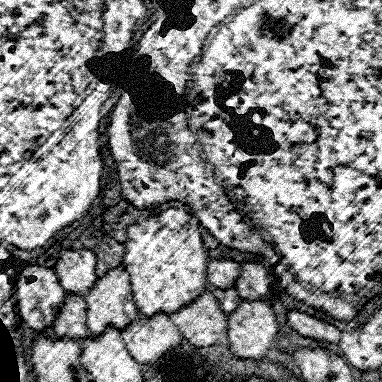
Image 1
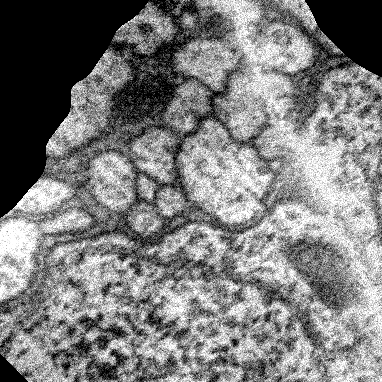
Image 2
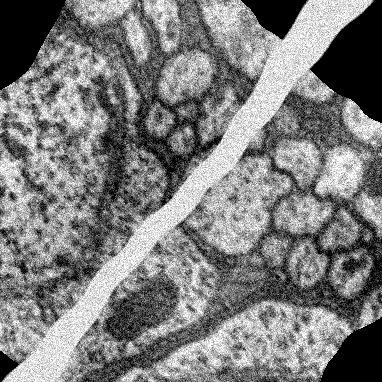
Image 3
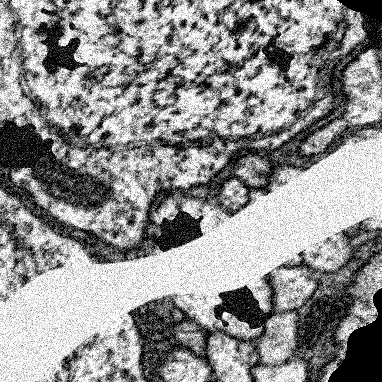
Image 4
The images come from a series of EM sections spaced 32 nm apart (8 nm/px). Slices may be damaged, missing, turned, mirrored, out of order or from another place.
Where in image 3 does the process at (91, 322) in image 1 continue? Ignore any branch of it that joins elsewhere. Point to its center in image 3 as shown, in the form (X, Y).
(300, 213)

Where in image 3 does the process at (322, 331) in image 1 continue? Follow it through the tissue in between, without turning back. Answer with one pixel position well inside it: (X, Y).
(136, 42)

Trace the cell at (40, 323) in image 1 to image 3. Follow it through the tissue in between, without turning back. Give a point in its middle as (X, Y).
(350, 274)

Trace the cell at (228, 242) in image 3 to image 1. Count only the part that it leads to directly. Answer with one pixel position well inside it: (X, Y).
(165, 252)

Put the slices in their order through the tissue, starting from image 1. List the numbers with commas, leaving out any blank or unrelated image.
1, 4, 2, 3

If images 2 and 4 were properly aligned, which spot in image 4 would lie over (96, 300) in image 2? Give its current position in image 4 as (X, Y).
(270, 83)

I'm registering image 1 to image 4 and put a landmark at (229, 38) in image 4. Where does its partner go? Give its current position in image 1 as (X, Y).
(363, 177)

